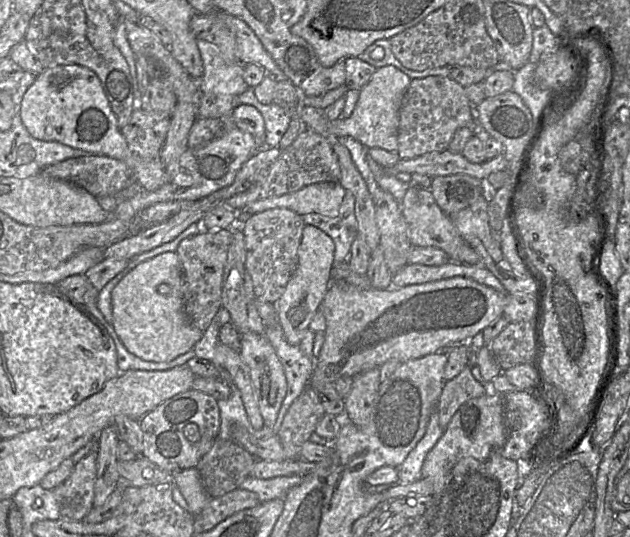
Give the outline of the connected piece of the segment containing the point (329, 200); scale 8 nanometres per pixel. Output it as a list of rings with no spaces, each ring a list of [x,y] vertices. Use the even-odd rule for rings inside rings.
[[[338,182],[315,183],[293,193],[250,202],[241,210],[255,214],[267,209],[283,207],[300,216],[318,213],[328,217],[336,217],[344,195],[345,189]]]

